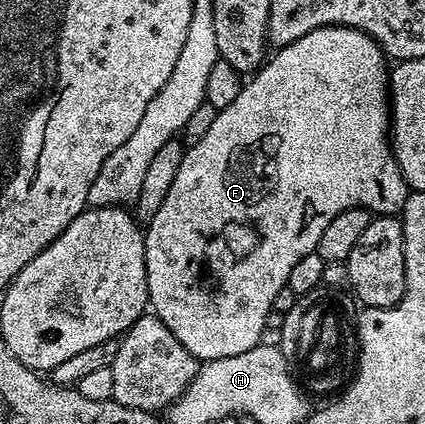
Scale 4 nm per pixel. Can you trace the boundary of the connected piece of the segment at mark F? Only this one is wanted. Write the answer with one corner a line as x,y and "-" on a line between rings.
351,27
312,29
312,33
304,33
304,37
292,41
292,45
277,48
266,62
243,82
236,101
217,112
208,133
204,133
198,143
185,148
180,165
176,169
176,177
172,180
172,189
168,189
168,197
164,197
164,205
160,205
156,217
152,217
149,223
145,224
144,257
149,306
153,314
158,315
160,321
172,331
172,336
198,361
236,357
236,353
248,353
248,349
259,346
260,333
266,327
266,318
272,309
272,301
276,301
276,293
287,287
288,273
292,273
296,261
318,250
320,233
324,233
328,221
332,221
336,213
344,213
344,209
349,207
362,207
373,212
375,216
397,216
404,209
408,188
406,178
402,176
402,170
394,160
388,67
382,62
382,49
371,35

